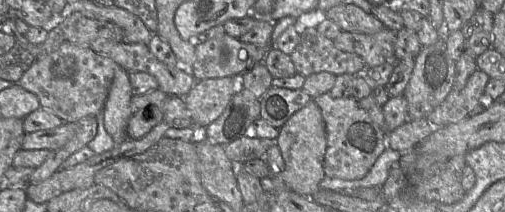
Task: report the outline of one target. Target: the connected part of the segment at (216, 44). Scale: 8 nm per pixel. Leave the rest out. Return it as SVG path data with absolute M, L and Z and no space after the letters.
M291 16L284 17L274 23L270 43L268 45L253 45L243 43L239 39L225 34L204 43L196 43L195 61L191 68L186 68L193 75L196 81L234 77L250 70L255 64L264 62L264 59L271 48L276 48L275 44L281 34L289 27L296 23L296 19Z

